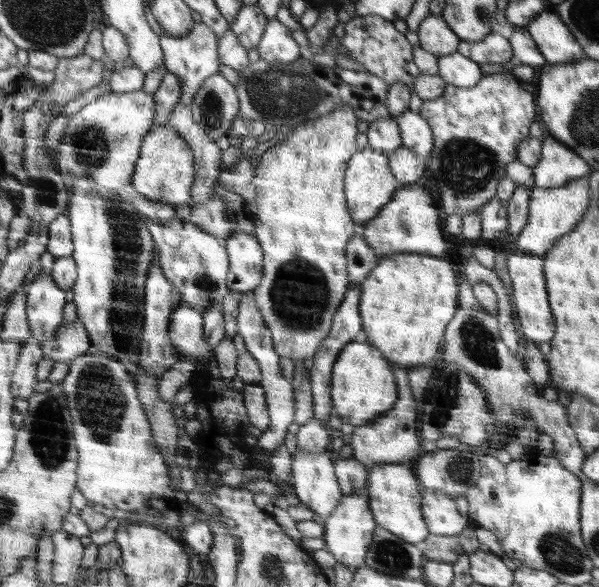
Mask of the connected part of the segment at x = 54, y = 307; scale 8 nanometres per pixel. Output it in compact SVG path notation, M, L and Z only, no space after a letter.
M42 272L39 278L29 285L30 302L28 306L28 317L33 331L33 337L38 338L43 344L53 340L58 332L56 328L61 325L62 314L68 299L66 291L56 286L53 277Z

